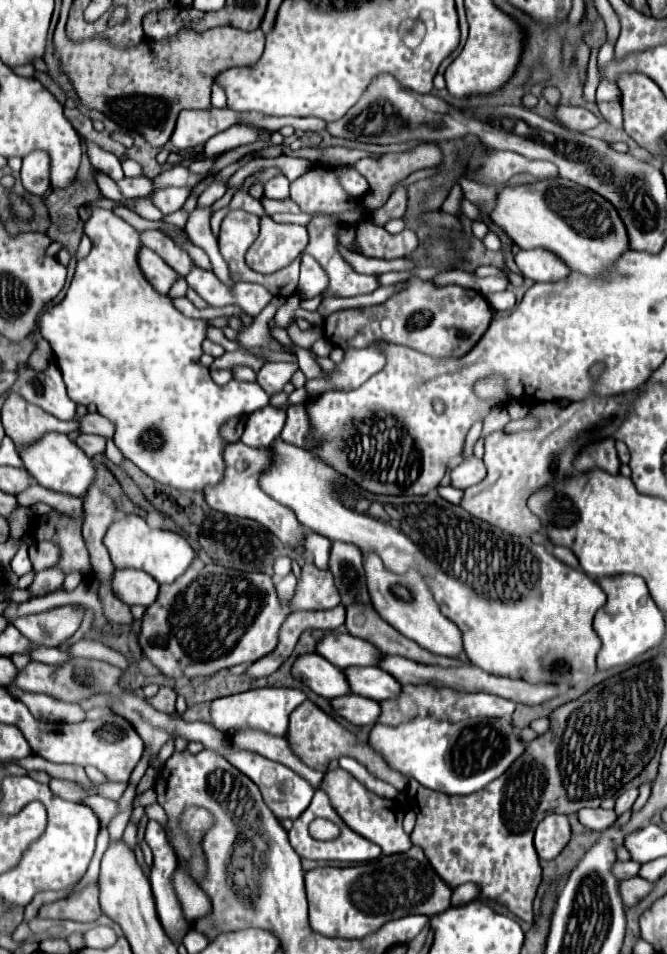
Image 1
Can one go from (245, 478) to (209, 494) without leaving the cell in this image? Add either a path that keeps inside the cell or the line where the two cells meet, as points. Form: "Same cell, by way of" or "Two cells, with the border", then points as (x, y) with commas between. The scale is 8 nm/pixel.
Same cell, by way of (230, 489)

